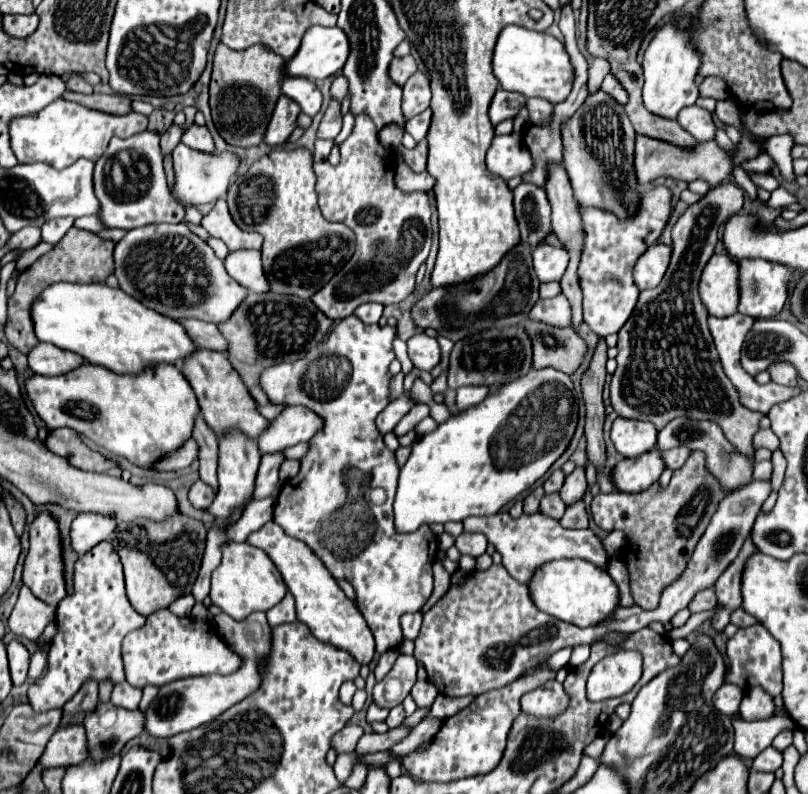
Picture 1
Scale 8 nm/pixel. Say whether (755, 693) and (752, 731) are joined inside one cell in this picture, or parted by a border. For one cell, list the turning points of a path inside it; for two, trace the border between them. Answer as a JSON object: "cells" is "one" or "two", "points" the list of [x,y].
{"cells":"two","points":[[738,714],[739,717],[742,717],[744,718],[744,720],[747,721],[769,720],[770,718],[772,718],[772,716],[775,715]]}

